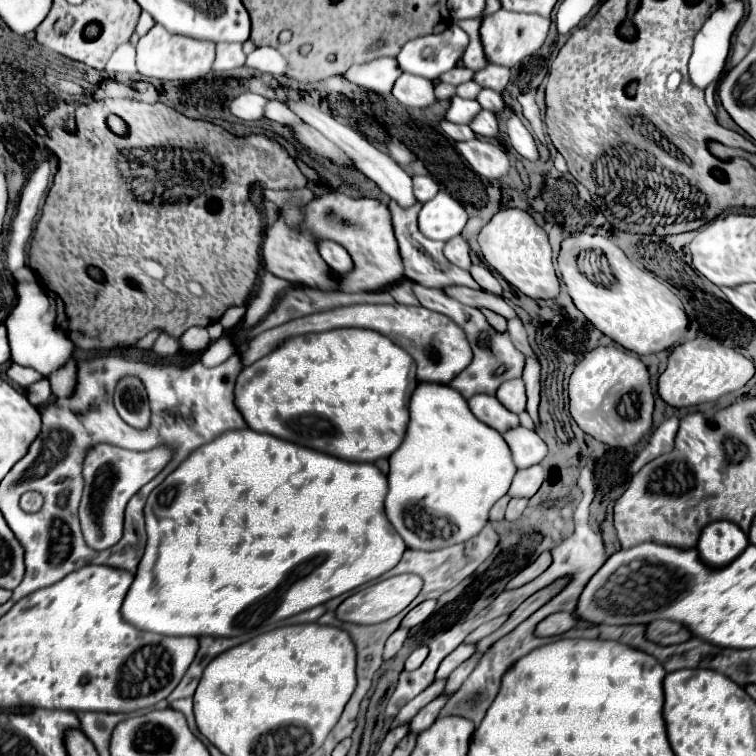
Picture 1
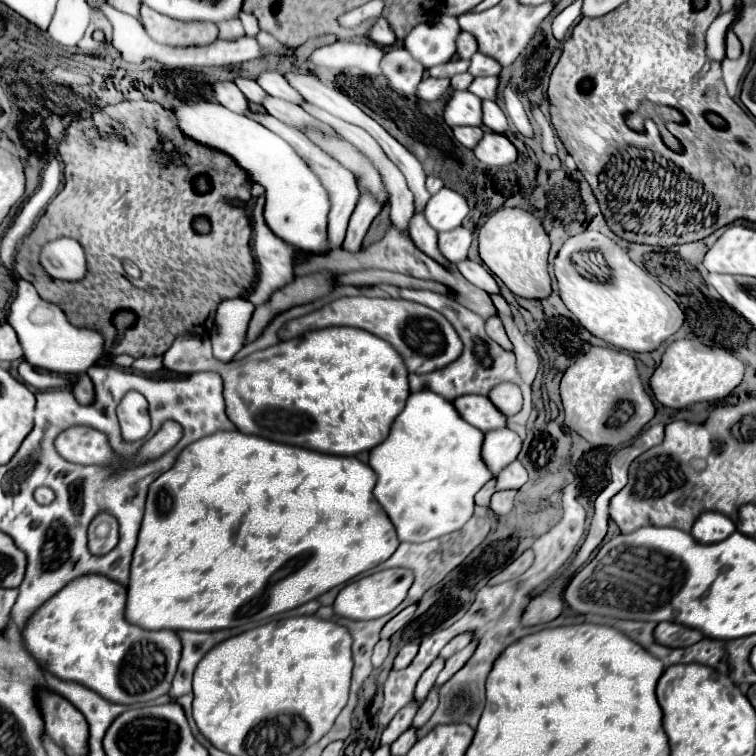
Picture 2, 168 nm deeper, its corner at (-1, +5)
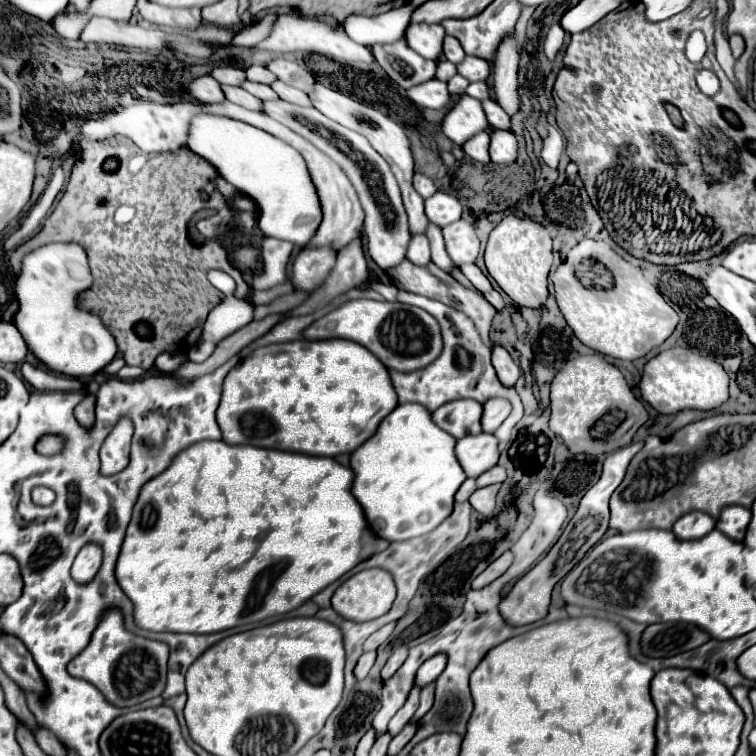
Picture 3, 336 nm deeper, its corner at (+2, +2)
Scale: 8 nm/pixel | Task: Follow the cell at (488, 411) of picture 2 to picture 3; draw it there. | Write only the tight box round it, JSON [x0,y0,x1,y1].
[433,399,483,439]

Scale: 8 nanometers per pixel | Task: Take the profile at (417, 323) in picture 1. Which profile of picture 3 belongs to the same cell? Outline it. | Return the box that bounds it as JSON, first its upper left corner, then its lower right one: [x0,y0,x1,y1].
[305,299,441,371]

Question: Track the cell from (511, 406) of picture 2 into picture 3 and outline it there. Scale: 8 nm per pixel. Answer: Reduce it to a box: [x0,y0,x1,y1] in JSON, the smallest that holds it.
[481,399,511,433]

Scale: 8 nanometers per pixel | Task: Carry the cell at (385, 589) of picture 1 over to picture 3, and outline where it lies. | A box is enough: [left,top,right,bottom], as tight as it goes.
[331,569,393,621]

